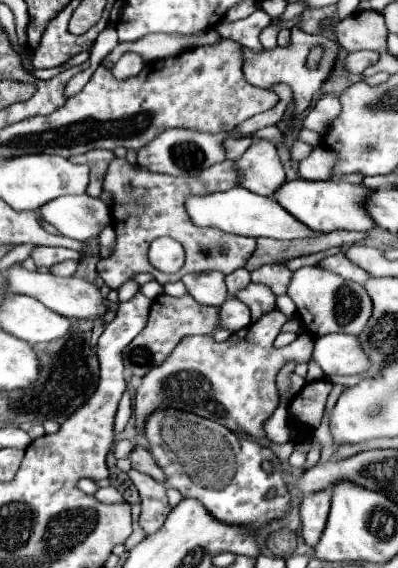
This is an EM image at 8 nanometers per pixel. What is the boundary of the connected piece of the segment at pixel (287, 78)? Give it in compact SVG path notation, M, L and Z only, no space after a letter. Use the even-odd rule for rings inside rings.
M293 27L291 29L291 39L289 39L287 47L261 49L261 51L251 51L251 49L243 47L241 51L243 51L243 75L245 75L245 79L251 85L263 87L263 89L271 89L277 83L287 83L293 89L293 99L295 99L295 105L297 105L293 115L299 115L299 113L303 113L309 107L315 91L319 91L323 81L329 77L329 71L331 71L335 55L337 55L337 43L327 39L327 37L309 35L309 33ZM317 45L323 47L323 57L321 57L317 69L309 69L307 67L307 57L311 53L311 49L317 47Z

